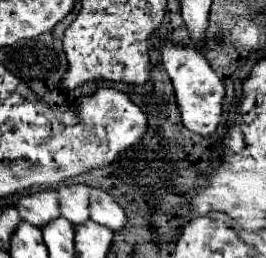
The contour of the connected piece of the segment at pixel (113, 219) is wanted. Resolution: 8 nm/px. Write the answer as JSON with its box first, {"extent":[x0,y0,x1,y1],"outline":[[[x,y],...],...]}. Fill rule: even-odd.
{"extent":[90,188,126,232],"outline":[[[90,188],[90,218],[114,232],[126,226],[126,214],[122,206],[102,188]]]}

